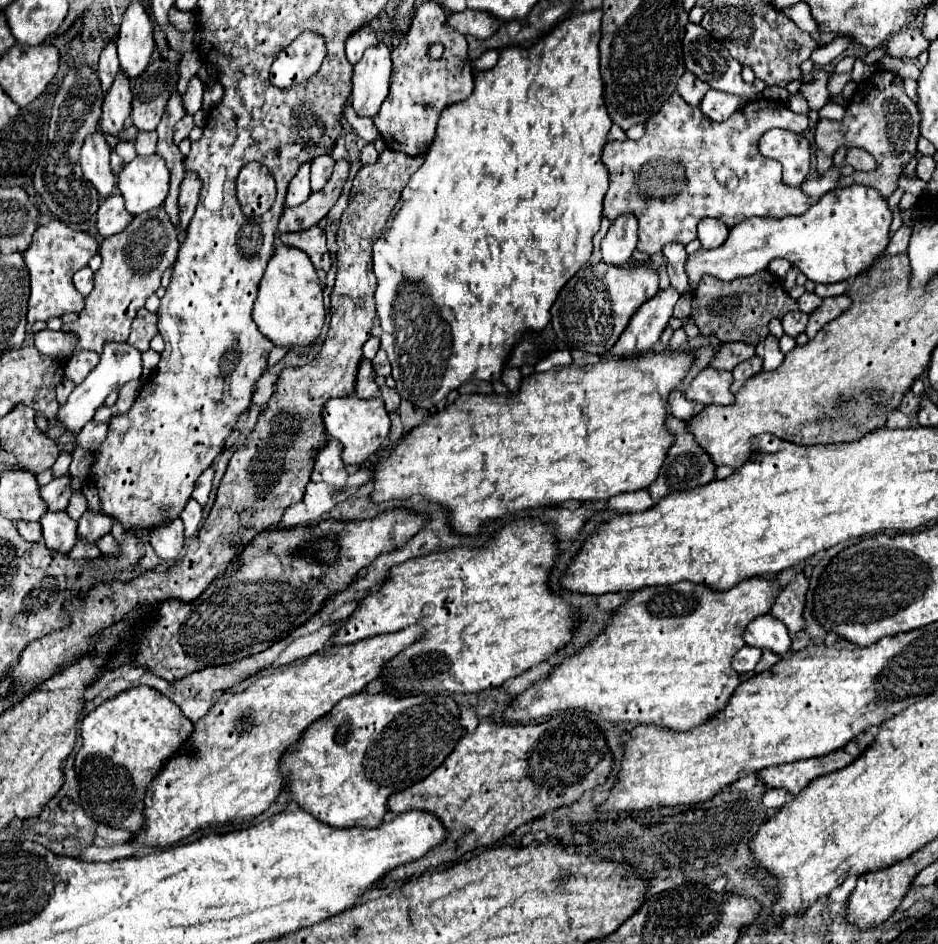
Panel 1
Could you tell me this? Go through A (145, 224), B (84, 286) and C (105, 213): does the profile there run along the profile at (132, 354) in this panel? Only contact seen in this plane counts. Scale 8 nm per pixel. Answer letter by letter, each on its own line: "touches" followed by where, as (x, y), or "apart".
A: touches (112, 342)
B: apart
C: apart

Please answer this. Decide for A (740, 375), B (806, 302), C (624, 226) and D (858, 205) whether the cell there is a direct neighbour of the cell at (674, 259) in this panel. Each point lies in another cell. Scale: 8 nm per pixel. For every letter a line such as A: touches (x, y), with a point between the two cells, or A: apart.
A: apart
B: apart
C: apart
D: touches (686, 273)

